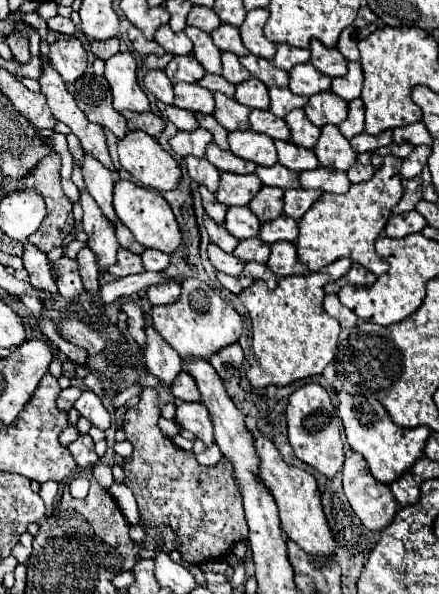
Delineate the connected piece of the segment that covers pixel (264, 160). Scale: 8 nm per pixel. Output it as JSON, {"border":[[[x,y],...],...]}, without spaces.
{"border":[[[231,131],[229,145],[231,145],[231,153],[249,159],[257,165],[269,167],[277,163],[277,151],[269,135],[257,131]]]}

